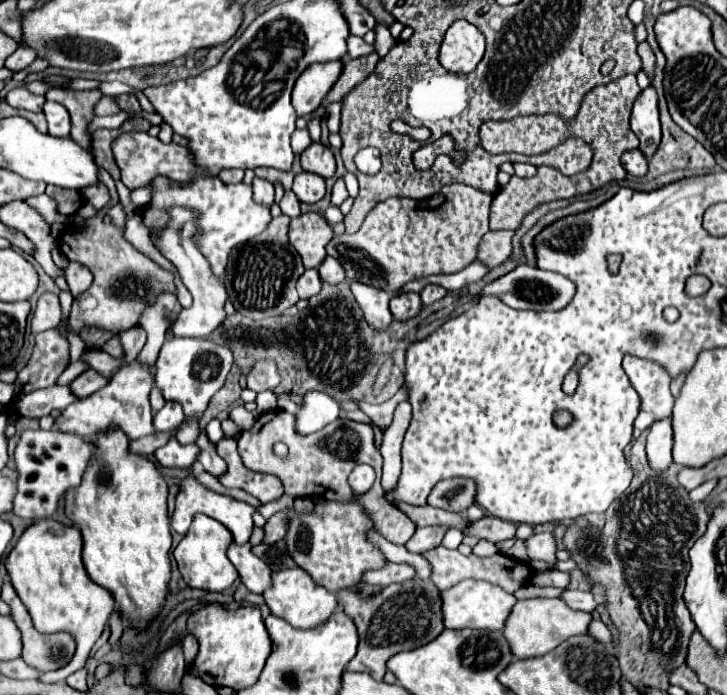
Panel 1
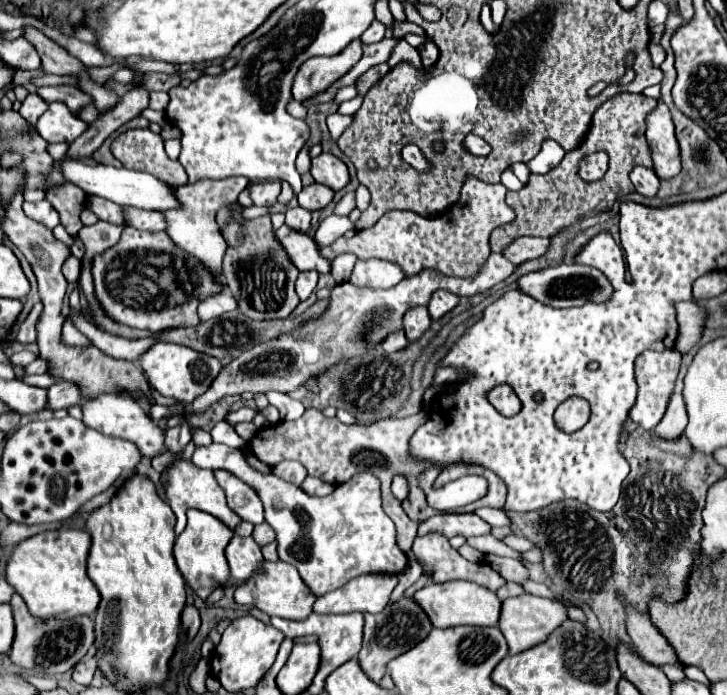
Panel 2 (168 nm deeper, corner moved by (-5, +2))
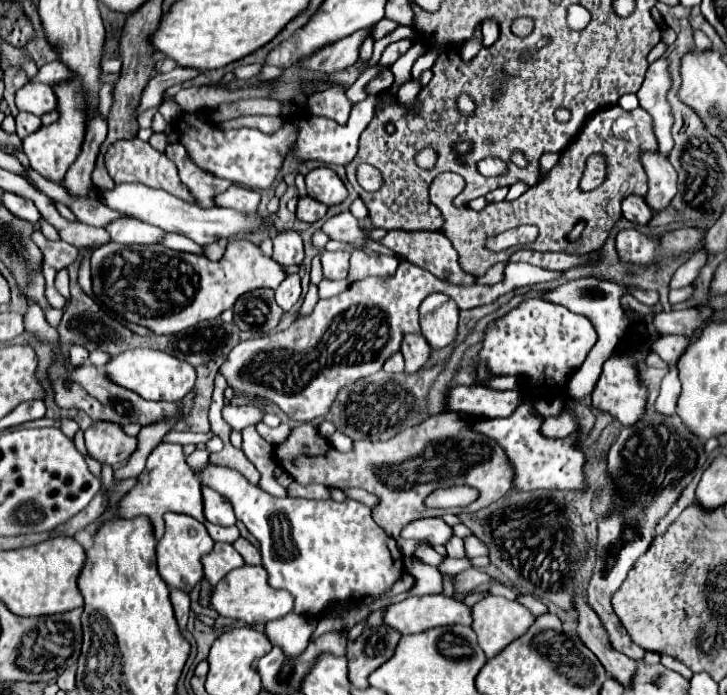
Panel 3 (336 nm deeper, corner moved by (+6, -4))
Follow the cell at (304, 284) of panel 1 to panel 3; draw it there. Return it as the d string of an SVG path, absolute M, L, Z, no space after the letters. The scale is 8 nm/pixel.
M287 275L281 281L281 287L275 289L275 301L283 311L289 311L301 297L301 283L299 283L299 275Z

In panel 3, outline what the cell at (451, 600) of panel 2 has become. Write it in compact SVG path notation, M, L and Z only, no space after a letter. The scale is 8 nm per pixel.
M447 595L407 597L383 609L383 623L401 635L421 633L441 625L471 625L469 607Z

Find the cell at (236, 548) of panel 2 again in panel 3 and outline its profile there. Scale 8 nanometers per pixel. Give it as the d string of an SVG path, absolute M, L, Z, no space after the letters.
M215 543L213 551L201 557L203 565L203 577L211 583L217 585L229 571L245 565L241 555L235 551L233 545L229 543Z

